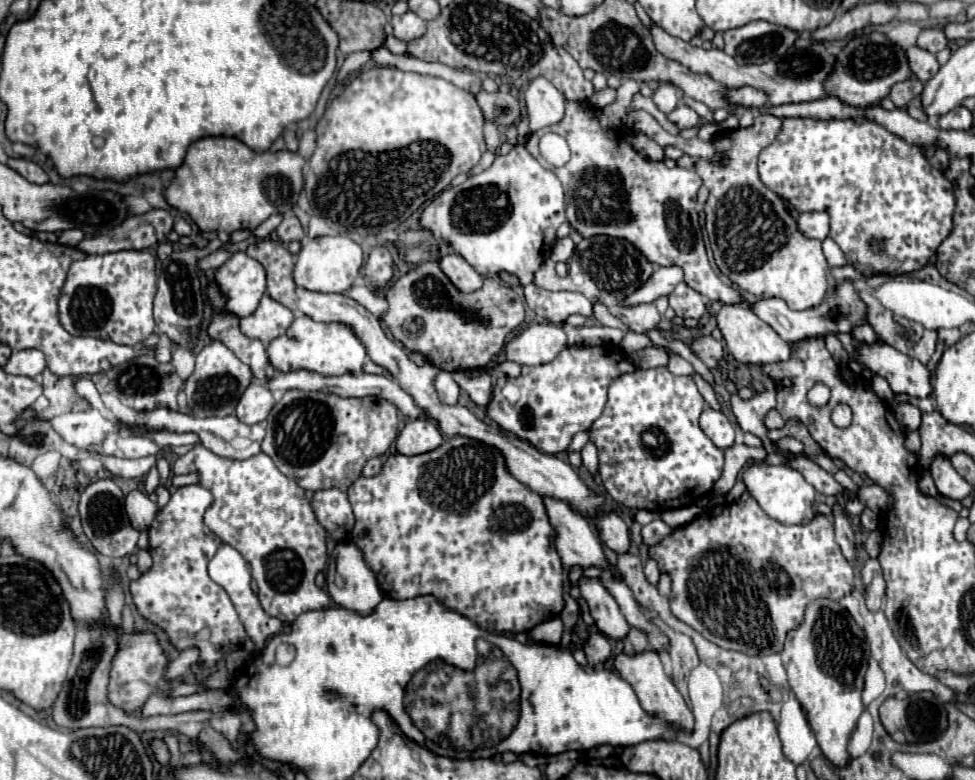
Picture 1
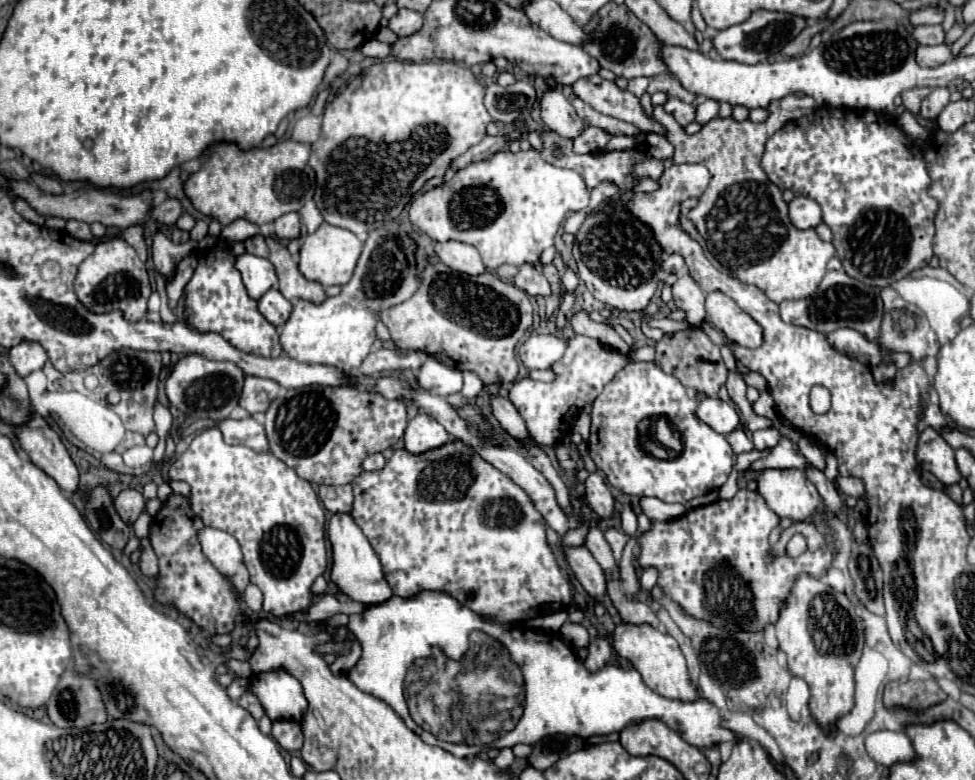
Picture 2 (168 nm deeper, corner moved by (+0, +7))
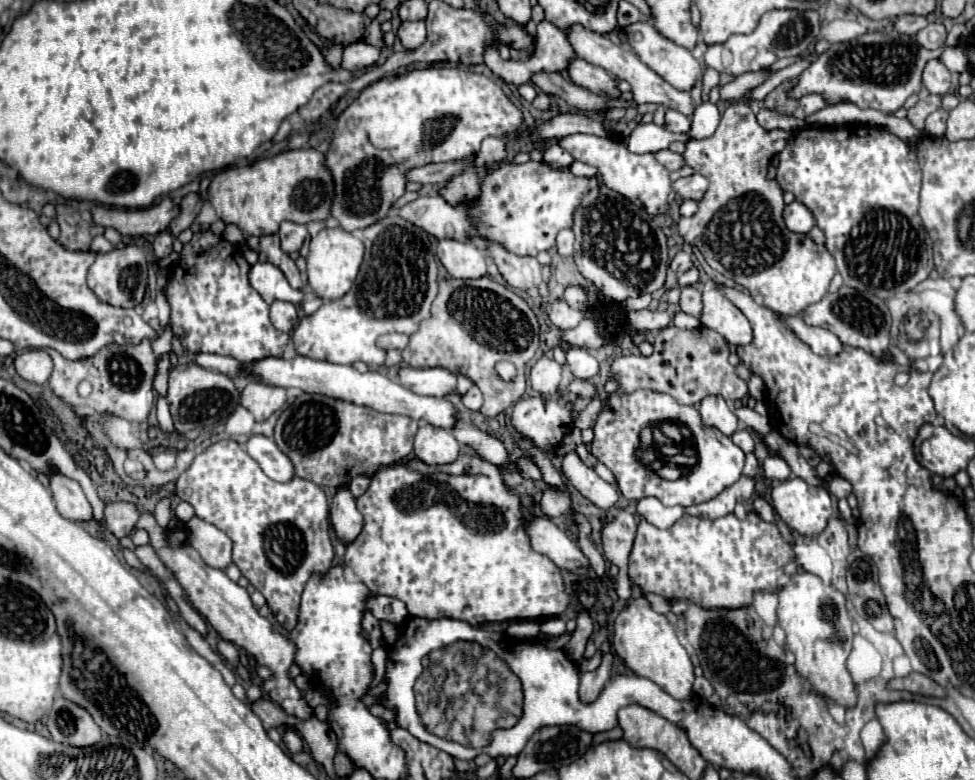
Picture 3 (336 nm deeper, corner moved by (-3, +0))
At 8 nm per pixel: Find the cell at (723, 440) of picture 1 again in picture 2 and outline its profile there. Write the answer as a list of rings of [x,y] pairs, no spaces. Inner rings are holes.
[[[705,397],[701,399],[699,407],[697,407],[697,417],[711,425],[711,429],[715,429],[721,435],[729,435],[731,431],[735,431],[739,427],[739,415],[735,411],[735,407],[731,407],[729,403],[717,399],[717,397]]]

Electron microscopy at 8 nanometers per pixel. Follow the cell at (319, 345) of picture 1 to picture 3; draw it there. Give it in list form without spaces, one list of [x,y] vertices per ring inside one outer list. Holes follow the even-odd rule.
[[[386,216],[386,220],[364,228],[364,246],[364,262],[350,292],[336,302],[324,302],[316,314],[304,316],[292,332],[300,356],[334,364],[362,360],[370,368],[378,368],[386,360],[386,350],[376,340],[390,332],[414,334],[418,324],[430,316],[430,306],[438,294],[438,262],[432,238],[428,240],[422,228],[400,216]]]

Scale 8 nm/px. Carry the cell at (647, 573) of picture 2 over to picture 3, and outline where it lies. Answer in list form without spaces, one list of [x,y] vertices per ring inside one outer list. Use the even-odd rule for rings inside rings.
[[[644,598],[628,602],[628,606],[618,614],[614,624],[612,646],[616,654],[626,662],[626,666],[638,676],[652,680],[676,700],[690,698],[694,682],[694,666],[690,662],[690,656],[680,644],[676,628],[670,624],[670,620],[664,614],[654,612]]]

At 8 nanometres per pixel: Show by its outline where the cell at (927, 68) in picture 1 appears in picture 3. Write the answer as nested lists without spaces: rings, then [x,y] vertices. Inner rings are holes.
[[[938,58],[930,60],[924,68],[922,84],[930,94],[938,94],[938,96],[948,94],[948,90],[950,90],[950,72],[948,72],[948,68]]]

